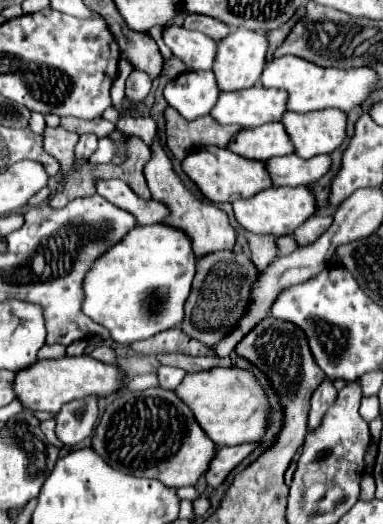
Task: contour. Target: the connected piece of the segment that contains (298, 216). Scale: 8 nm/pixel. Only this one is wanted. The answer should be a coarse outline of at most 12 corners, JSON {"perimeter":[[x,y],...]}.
{"perimeter":[[271,186],[233,202],[253,234],[287,236],[315,214],[307,186]]}

